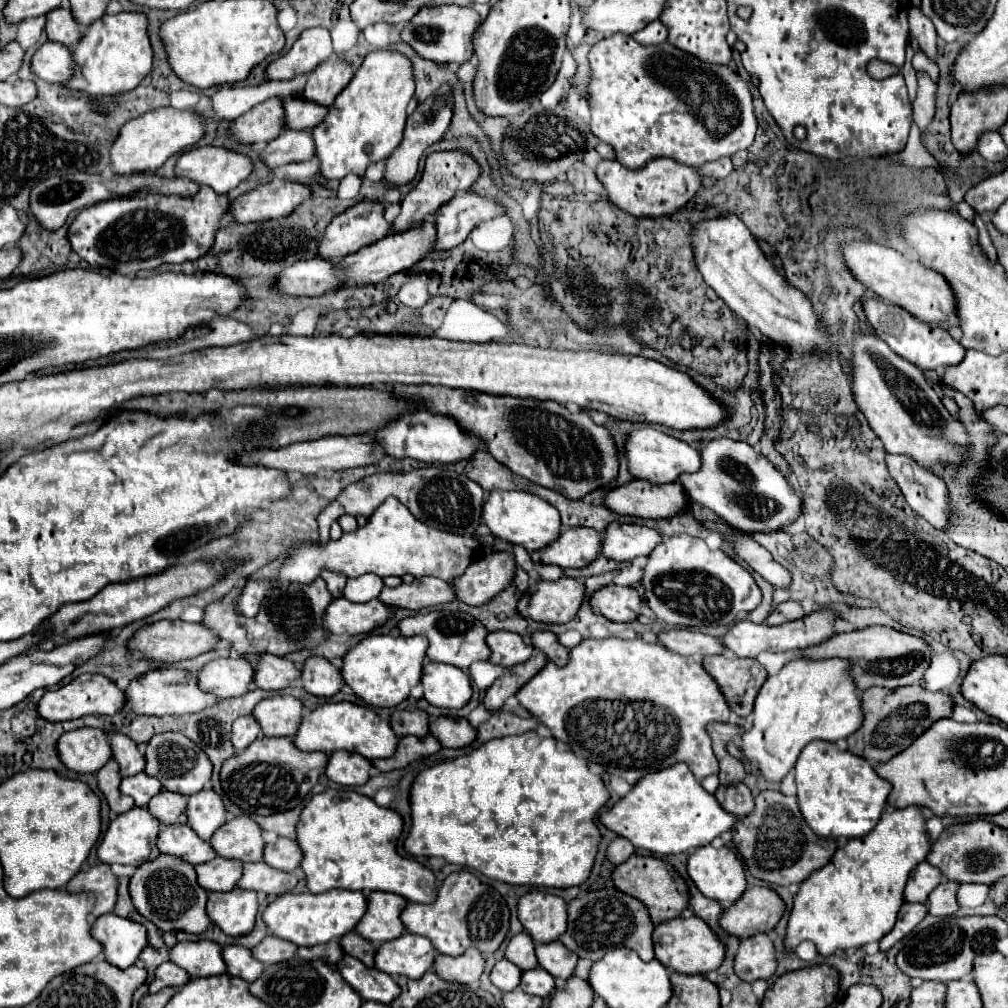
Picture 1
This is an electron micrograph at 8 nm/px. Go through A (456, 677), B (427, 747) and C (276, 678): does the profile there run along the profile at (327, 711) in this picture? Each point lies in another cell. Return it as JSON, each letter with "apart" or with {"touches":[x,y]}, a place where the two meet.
{"A":"apart","B":{"touches":[389,755]},"C":"apart"}

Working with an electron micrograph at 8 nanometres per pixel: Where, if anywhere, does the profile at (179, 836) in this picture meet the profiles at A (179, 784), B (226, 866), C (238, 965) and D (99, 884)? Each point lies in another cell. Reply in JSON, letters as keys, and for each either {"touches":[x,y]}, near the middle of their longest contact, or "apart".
{"A":"apart","B":{"touches":[205,862]},"C":"apart","D":"apart"}

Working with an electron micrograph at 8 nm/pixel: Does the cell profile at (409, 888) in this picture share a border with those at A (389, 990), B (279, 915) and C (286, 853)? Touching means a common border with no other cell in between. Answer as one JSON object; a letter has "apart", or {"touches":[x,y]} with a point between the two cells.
{"A":"apart","B":{"touches":[337,889]},"C":{"touches":[300,850]}}

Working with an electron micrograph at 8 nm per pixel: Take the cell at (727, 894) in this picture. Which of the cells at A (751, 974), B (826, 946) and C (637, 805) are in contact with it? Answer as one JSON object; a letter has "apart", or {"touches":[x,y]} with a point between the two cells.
{"A":"apart","B":"apart","C":{"touches":[699,847]}}

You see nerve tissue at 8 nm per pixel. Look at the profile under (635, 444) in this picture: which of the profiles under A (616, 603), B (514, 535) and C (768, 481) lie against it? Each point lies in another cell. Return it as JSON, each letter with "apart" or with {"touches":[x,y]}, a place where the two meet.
{"A":"apart","B":"apart","C":{"touches":[699,465]}}

